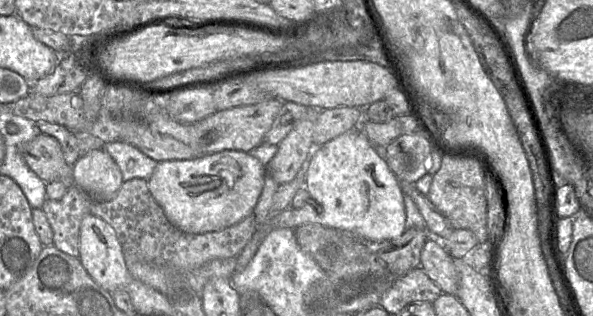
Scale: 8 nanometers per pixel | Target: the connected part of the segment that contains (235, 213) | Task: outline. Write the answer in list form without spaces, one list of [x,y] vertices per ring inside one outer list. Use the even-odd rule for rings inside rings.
[[[224,150],[195,159],[159,162],[148,189],[168,221],[189,234],[203,234],[233,226],[253,214],[262,193],[265,167],[243,151]]]

